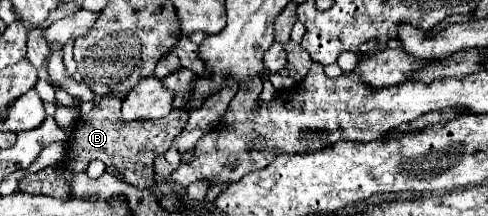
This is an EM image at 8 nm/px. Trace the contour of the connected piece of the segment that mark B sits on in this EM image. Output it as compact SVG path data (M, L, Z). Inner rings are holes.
M108 95L102 99L86 117L80 117L74 125L66 145L66 159L52 167L26 175L24 179L20 179L18 189L24 193L42 193L50 197L70 199L74 197L70 187L72 177L80 171L86 171L92 159L100 159L104 165L116 167L120 171L120 177L134 187L150 187L154 177L154 157L166 153L172 139L182 131L182 125L186 125L186 121L178 121L178 117L188 115L182 113L182 109L172 109L168 117L162 117L158 121L122 121L121 108L122 99L117 96Z

